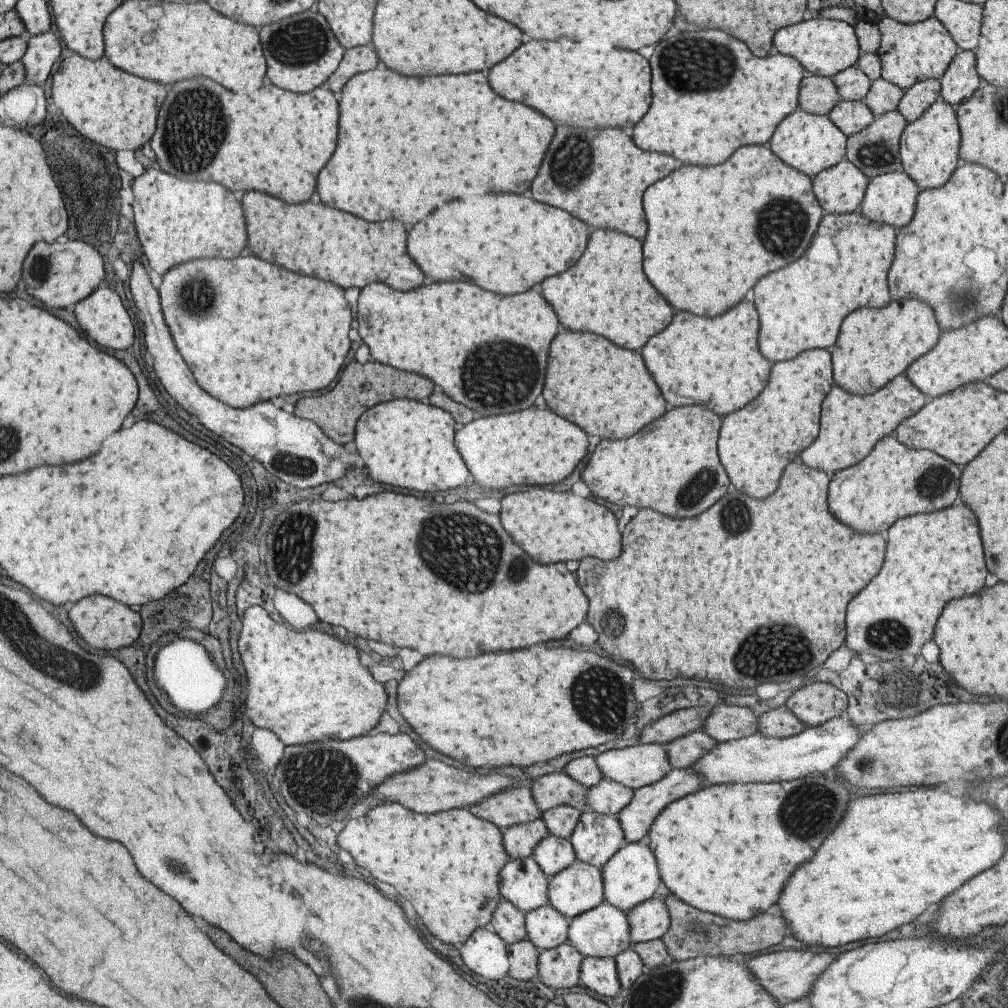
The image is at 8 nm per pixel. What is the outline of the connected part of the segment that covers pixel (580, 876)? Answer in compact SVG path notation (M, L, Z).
M576 862L548 879L549 904L569 920L605 900L604 873L594 865Z

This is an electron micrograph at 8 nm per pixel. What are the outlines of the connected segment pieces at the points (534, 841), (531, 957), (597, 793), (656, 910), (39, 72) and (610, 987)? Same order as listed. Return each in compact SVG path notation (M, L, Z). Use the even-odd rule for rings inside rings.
M542 818L528 823L514 824L503 831L505 849L512 859L532 857L537 844L551 834Z
M524 939L509 946L509 975L528 981L538 975L538 954L540 951L530 940Z
M603 778L596 786L588 788L588 794L586 794L587 812L595 812L602 816L617 816L622 808L628 806L634 792L635 790L630 790L618 782Z
M654 896L645 900L628 913L632 946L639 942L662 939L672 926L669 907L662 897Z
M49 30L40 36L27 37L28 50L21 60L25 64L26 84L37 84L43 87L44 82L52 74L52 66L62 54L62 44L54 30Z
M585 957L579 973L579 984L598 996L616 996L622 990L615 957Z

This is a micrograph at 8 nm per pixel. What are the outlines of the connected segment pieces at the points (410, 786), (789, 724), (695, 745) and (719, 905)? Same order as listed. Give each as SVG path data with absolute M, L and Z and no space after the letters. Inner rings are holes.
M433 758L427 759L422 766L410 768L409 771L400 772L400 774L393 775L390 779L384 780L362 802L371 806L371 808L376 804L384 803L385 800L388 803L398 802L398 804L405 805L412 812L432 814L454 808L469 808L472 804L481 803L483 799L505 791L506 788L517 785L523 786L525 783L528 782L517 783L512 776L504 776L504 774L498 774L498 772L492 772L491 770L490 774L484 776L478 774L478 772L470 772L470 770L464 770L464 768L449 766L442 760Z
M772 708L759 717L758 732L764 737L794 737L807 728L786 708Z
M701 729L679 740L674 740L666 746L666 750L673 769L688 769L717 744L714 738L711 738Z
M816 773L793 781L706 786L696 790L696 792L692 792L692 794L686 794L678 798L678 800L674 800L656 816L647 834L648 840L650 840L650 848L657 855L662 887L665 890L669 890L678 900L683 900L686 904L693 905L694 908L713 912L716 916L723 916L728 920L747 921L753 919L758 912L775 909L786 884L792 878L794 872L796 872L796 868L800 864L804 864L806 860L810 860L814 856L814 852L819 850L820 844L826 840L826 836L830 832L834 832L834 826L840 824L840 820L842 820L850 800L853 800L853 798L850 798L850 790L846 788L844 782L845 780L840 780L840 778L834 775L826 776Z

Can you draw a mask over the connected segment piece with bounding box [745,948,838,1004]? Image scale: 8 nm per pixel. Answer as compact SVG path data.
M782 949L782 951L760 954L745 963L746 968L757 976L758 982L765 988L776 1000L783 1002L800 1000L807 998L810 994L810 988L817 980L818 976L828 968L838 958L837 954L828 952L816 952L816 950L797 950Z

